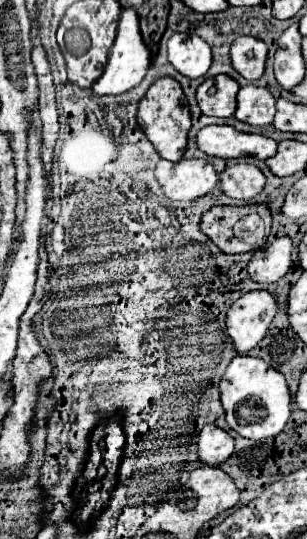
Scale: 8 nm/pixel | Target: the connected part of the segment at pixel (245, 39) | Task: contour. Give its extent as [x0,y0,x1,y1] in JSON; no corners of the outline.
[230,36,268,80]

